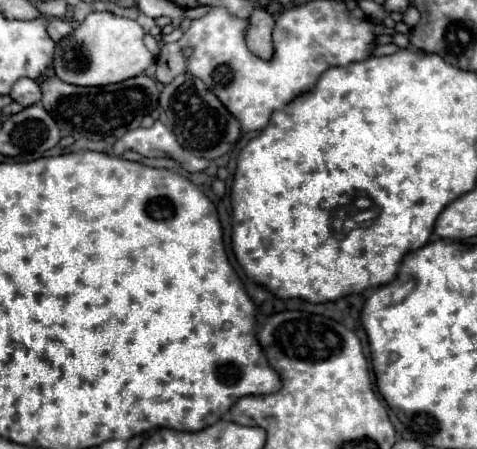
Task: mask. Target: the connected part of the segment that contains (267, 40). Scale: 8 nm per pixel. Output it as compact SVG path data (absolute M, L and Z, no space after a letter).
M264 7L254 9L250 25L246 29L246 45L254 55L262 59L272 57L272 27L274 27L272 15Z

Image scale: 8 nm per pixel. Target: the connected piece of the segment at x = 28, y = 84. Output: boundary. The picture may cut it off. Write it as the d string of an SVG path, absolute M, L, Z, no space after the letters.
M18 79L10 91L10 97L20 103L22 107L28 107L28 105L34 105L34 103L40 103L42 99L42 91L40 91L40 85L38 81L34 79Z

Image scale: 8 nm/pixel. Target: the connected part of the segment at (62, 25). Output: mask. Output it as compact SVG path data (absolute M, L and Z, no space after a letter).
M54 19L54 21L48 21L48 35L52 41L60 41L64 39L66 35L70 35L74 31L74 25L68 23L68 21L62 21L62 19Z

